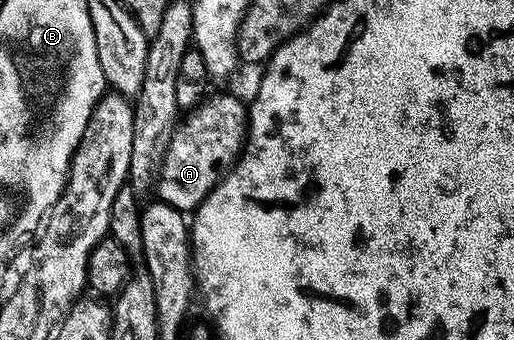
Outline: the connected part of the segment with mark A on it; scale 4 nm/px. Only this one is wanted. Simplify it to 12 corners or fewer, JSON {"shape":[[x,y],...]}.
{"shape":[[213,92],[174,125],[155,194],[192,212],[241,157],[249,111]]}

